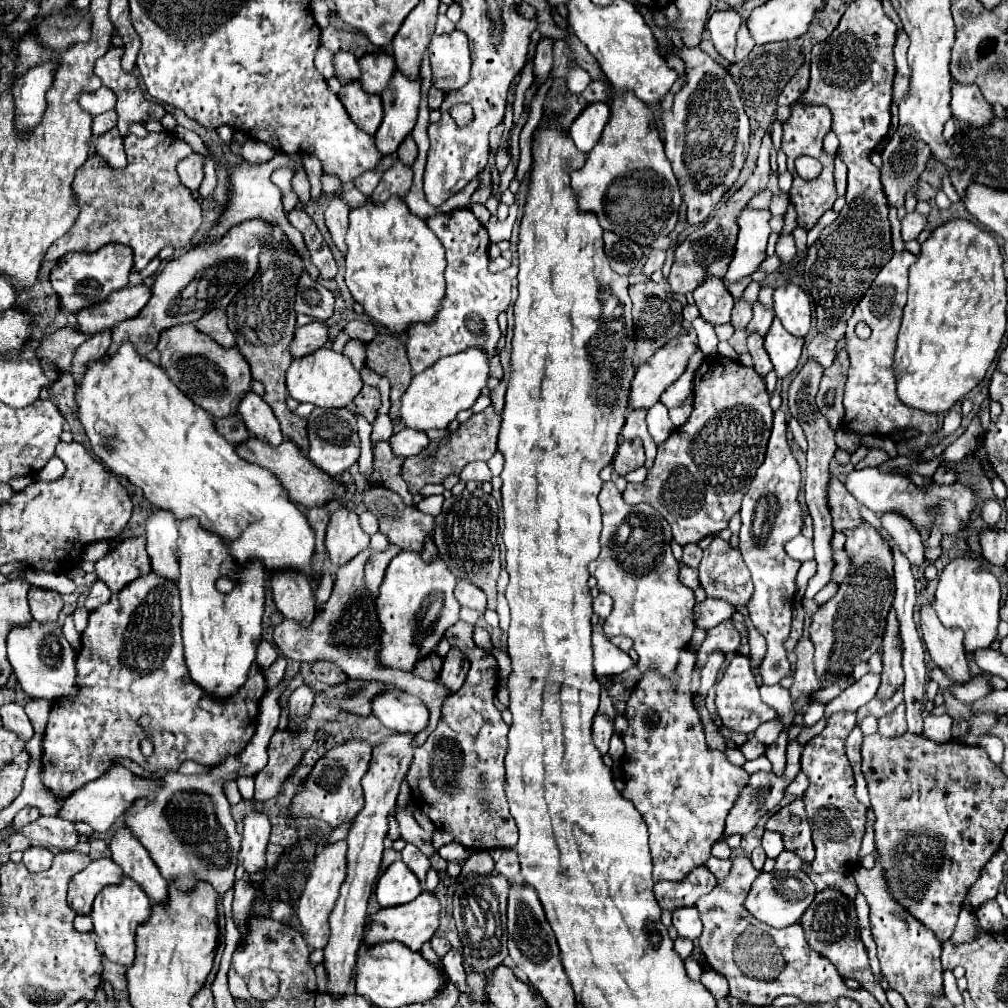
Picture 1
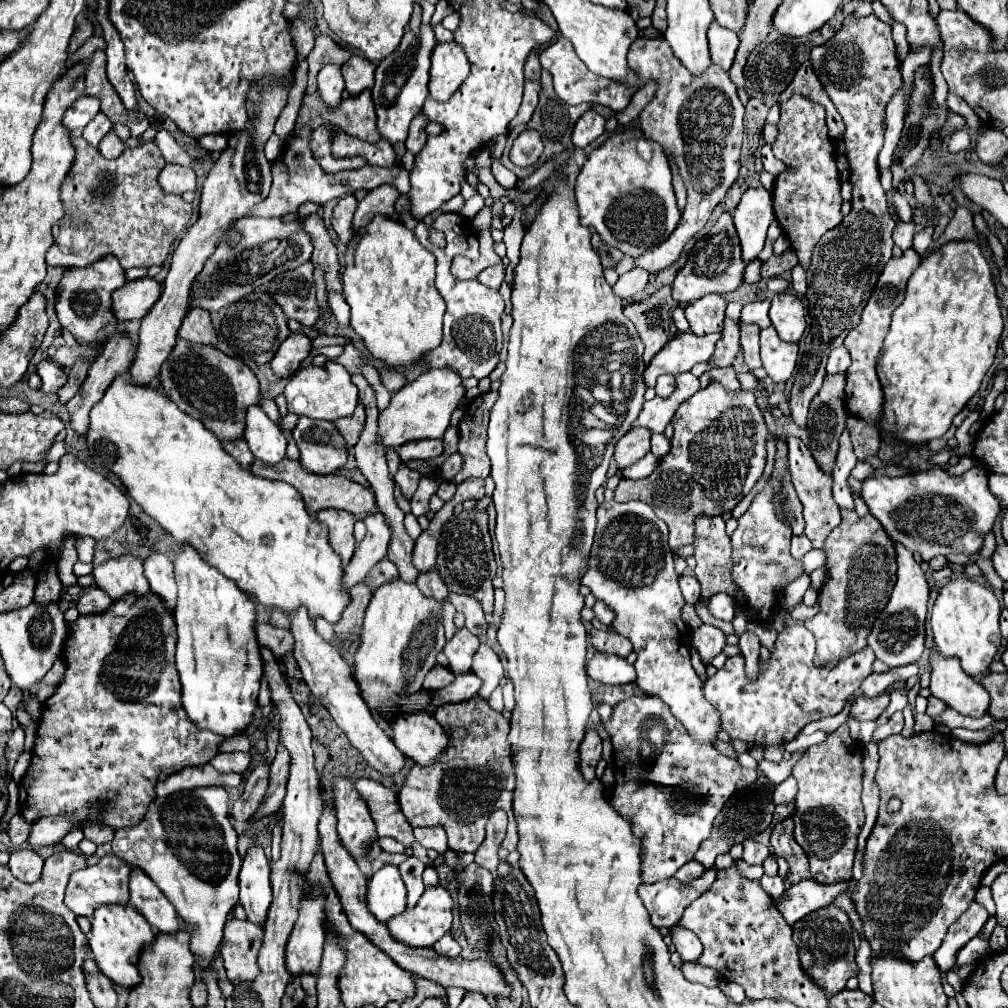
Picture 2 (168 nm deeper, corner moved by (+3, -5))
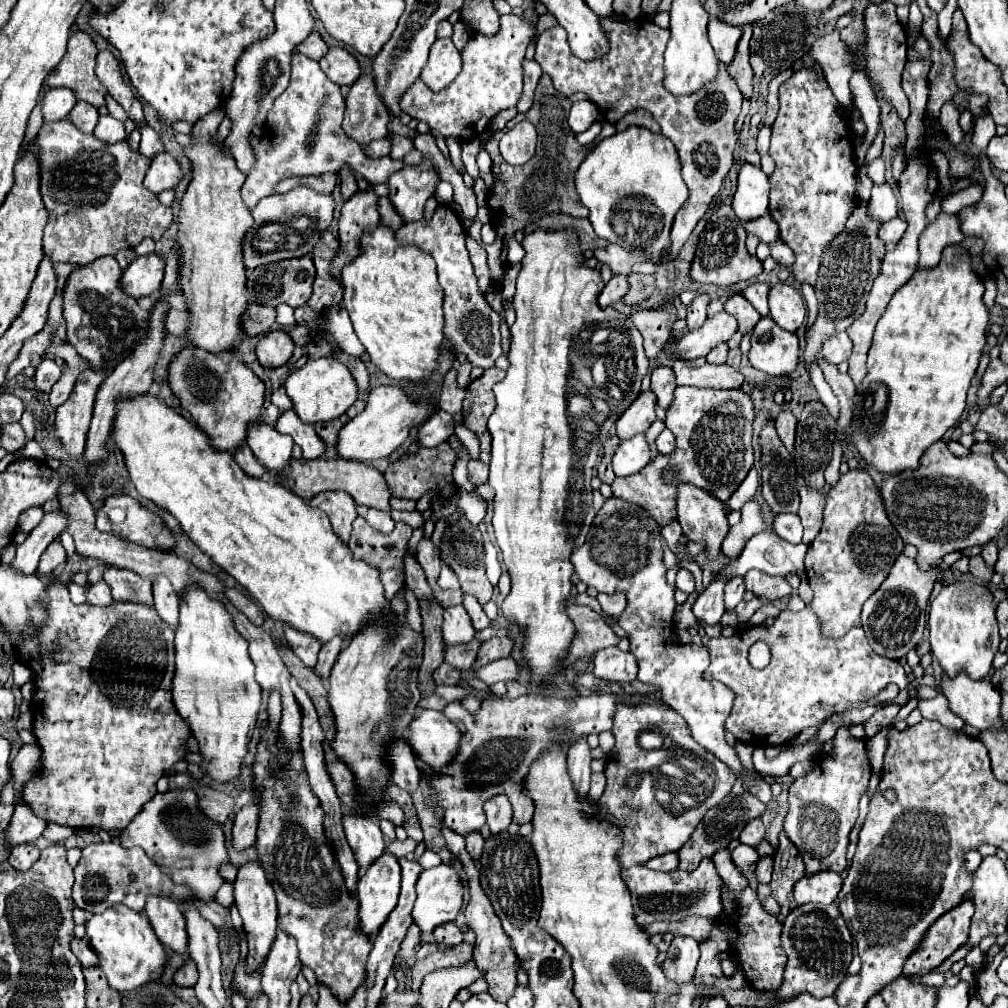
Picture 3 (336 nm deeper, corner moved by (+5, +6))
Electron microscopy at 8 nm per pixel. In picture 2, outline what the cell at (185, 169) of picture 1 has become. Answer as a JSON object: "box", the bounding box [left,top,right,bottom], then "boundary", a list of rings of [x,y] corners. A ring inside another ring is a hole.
{"box":[157,164,195,194],"boundary":[[[165,164],[157,182],[165,194],[183,194],[187,190],[195,190],[195,172],[191,166]]]}

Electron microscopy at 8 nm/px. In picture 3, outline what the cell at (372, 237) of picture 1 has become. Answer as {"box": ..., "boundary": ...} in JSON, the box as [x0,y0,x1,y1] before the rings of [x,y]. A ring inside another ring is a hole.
{"box":[341,223,443,381],"boundary":[[[381,223],[377,229],[363,233],[361,253],[343,267],[341,281],[345,291],[343,305],[349,311],[355,333],[367,349],[371,363],[391,379],[425,381],[437,367],[437,355],[443,343],[443,291],[437,281],[433,257],[423,249],[397,241],[395,231]]]}

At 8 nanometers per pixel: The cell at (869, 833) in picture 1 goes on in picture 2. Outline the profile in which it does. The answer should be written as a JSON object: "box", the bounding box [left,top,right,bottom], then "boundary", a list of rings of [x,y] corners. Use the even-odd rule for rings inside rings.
{"box":[773,880,850,924],"boundary":[[[803,880],[793,884],[783,896],[781,902],[773,904],[781,916],[787,920],[787,924],[795,924],[797,920],[801,920],[803,916],[833,904],[833,900],[845,892],[850,885],[849,882],[841,882],[841,884],[831,884],[831,886],[823,886],[819,882],[813,880]]]}

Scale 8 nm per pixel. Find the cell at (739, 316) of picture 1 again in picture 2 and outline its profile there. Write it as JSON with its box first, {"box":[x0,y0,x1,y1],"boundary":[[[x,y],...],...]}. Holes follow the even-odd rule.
{"box":[713,320,739,368],"boundary":[[[725,320],[725,328],[721,332],[721,340],[715,346],[713,362],[719,368],[727,368],[733,364],[735,356],[739,352],[739,324],[733,320]]]}

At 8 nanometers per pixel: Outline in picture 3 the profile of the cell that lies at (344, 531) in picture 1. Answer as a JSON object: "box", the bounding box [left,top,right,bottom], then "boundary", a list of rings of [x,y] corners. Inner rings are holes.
{"box":[309,491,357,543],"boundary":[[[343,491],[319,493],[309,501],[309,505],[323,509],[331,521],[335,535],[339,535],[343,543],[349,541],[351,525],[357,517],[357,511],[355,511],[355,501],[347,493],[343,493]]]}

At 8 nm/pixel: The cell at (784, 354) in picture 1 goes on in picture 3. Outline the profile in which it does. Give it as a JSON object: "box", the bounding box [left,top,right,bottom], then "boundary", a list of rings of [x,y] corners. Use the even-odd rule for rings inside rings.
{"box":[749,317,799,375],"boundary":[[[771,317],[761,319],[751,335],[751,353],[749,353],[749,363],[767,373],[767,375],[789,375],[797,363],[799,363],[799,339],[795,333],[783,331],[781,327],[777,327],[777,323],[773,323]]]}

